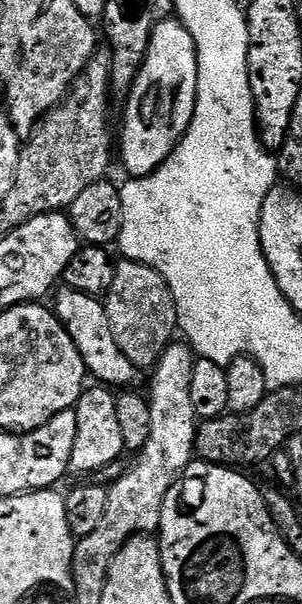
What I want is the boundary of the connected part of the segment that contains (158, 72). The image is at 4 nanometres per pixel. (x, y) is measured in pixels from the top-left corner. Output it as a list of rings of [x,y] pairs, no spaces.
[[[178,17],[156,21],[151,30],[151,43],[147,49],[147,59],[139,70],[131,93],[125,99],[127,111],[123,114],[123,135],[117,138],[117,154],[123,157],[123,166],[131,178],[144,178],[155,171],[178,147],[186,136],[195,115],[197,104],[197,76],[199,75],[199,53],[193,36],[183,26]]]

